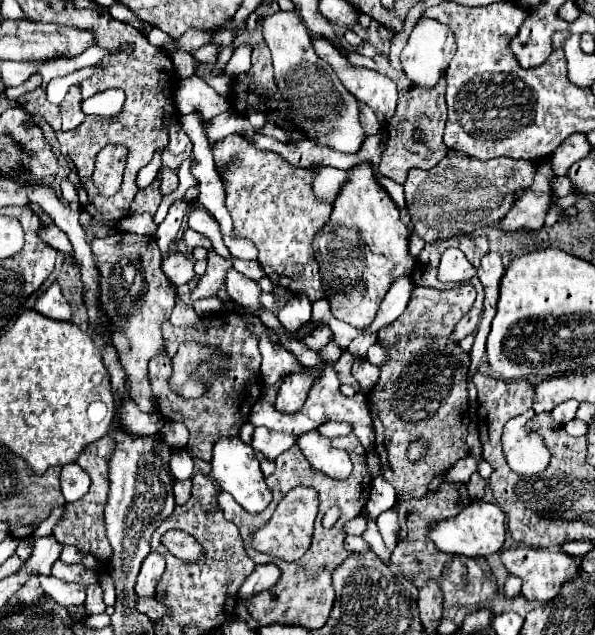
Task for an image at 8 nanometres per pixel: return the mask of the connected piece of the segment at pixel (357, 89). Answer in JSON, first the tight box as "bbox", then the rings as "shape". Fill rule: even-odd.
{"bbox":[313,38,397,122],"shape":[[[313,38],[313,48],[317,56],[337,72],[341,84],[359,100],[359,104],[369,106],[381,122],[393,118],[397,106],[397,88],[393,80],[375,70],[349,64],[345,56],[323,38]]]}

